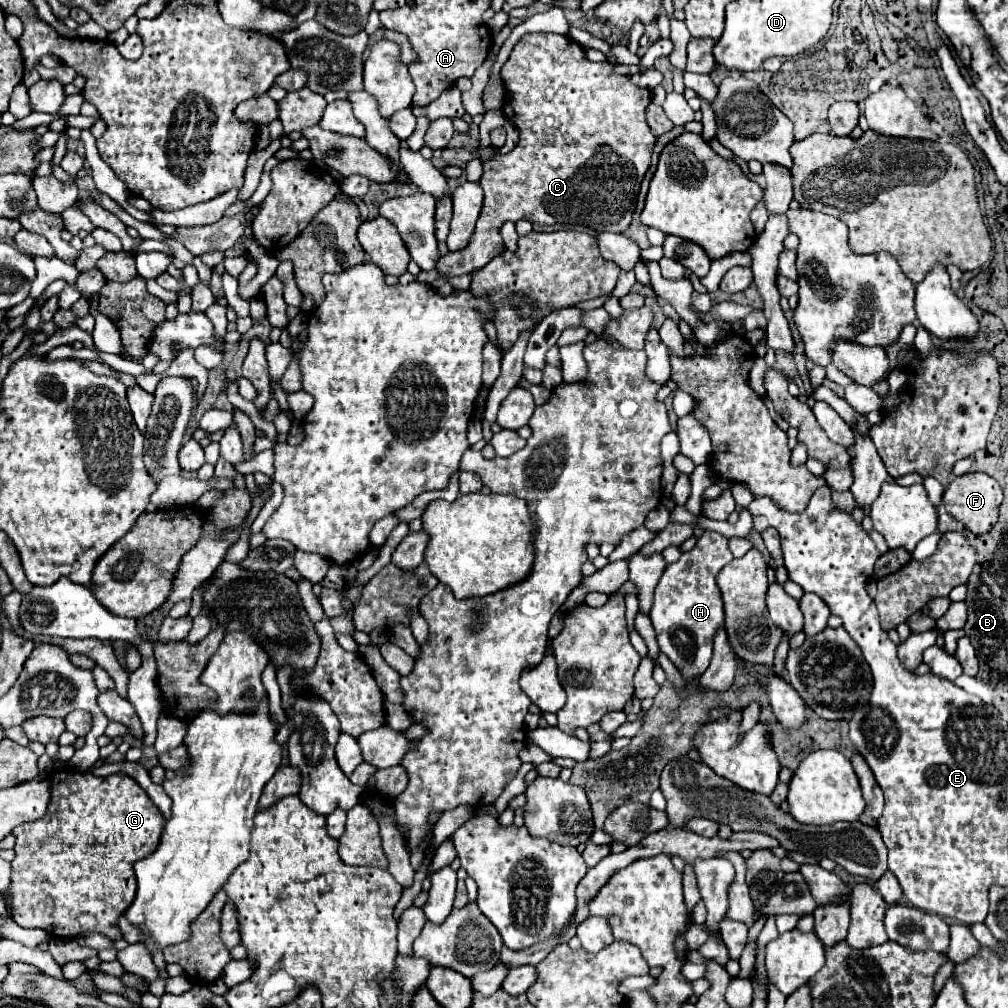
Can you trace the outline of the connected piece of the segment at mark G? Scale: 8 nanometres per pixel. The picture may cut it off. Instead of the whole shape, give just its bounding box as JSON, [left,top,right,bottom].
[7,766,165,940]

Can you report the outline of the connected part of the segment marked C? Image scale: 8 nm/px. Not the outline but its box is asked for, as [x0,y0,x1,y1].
[437,34,655,276]

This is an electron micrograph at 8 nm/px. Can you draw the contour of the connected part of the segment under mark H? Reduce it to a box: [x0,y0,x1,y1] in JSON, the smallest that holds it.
[649,532,733,678]

